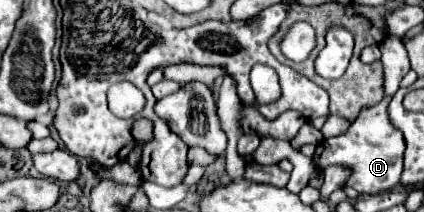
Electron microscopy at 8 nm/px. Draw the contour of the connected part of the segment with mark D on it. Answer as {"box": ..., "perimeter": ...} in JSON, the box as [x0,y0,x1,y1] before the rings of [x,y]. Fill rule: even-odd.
{"box":[314,99,404,195],"perimeter":[[[382,99],[376,107],[368,107],[368,111],[362,111],[360,119],[356,119],[346,133],[318,143],[314,153],[314,165],[318,171],[324,171],[328,165],[342,165],[350,169],[352,173],[346,185],[354,187],[358,193],[376,195],[394,189],[402,175],[404,137],[392,127],[392,123],[388,123],[388,103],[390,99]]]}

